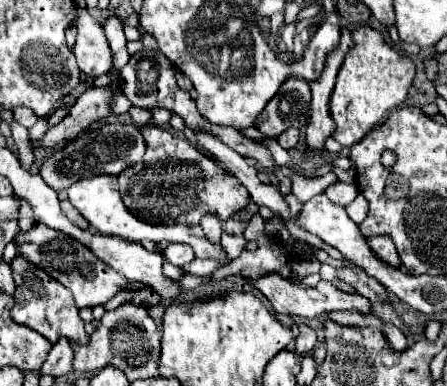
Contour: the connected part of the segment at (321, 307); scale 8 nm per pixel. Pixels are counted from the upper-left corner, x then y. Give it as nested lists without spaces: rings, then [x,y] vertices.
[[[269,272],[259,280],[251,280],[251,284],[261,290],[267,300],[273,304],[273,308],[281,314],[291,314],[291,316],[303,316],[303,318],[315,318],[321,314],[329,314],[333,310],[355,310],[361,314],[369,314],[371,312],[371,300],[361,296],[361,294],[353,294],[353,292],[343,292],[339,288],[335,288],[331,282],[319,282],[315,288],[303,286],[303,284],[293,284],[289,280],[285,280],[281,274],[277,272]]]

